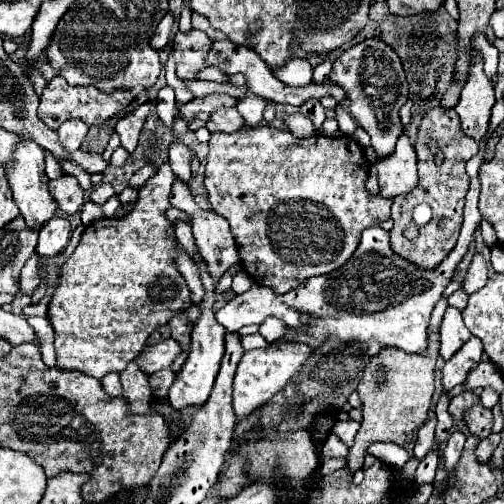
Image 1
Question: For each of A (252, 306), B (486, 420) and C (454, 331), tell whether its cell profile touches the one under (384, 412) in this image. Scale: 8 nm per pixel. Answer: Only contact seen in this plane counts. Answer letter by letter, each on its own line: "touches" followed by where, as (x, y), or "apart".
A: touches (410, 352)
B: apart
C: touches (439, 343)

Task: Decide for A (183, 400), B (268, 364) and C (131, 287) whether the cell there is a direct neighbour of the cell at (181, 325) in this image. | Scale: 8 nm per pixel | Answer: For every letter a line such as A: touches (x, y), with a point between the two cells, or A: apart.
A: touches (190, 339)
B: apart
C: touches (179, 312)

